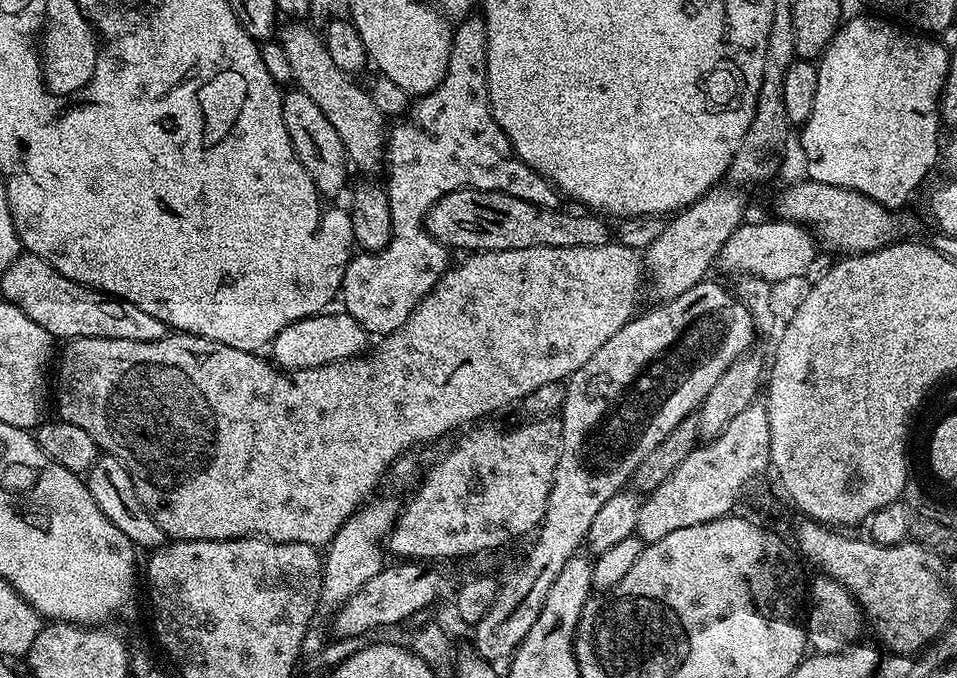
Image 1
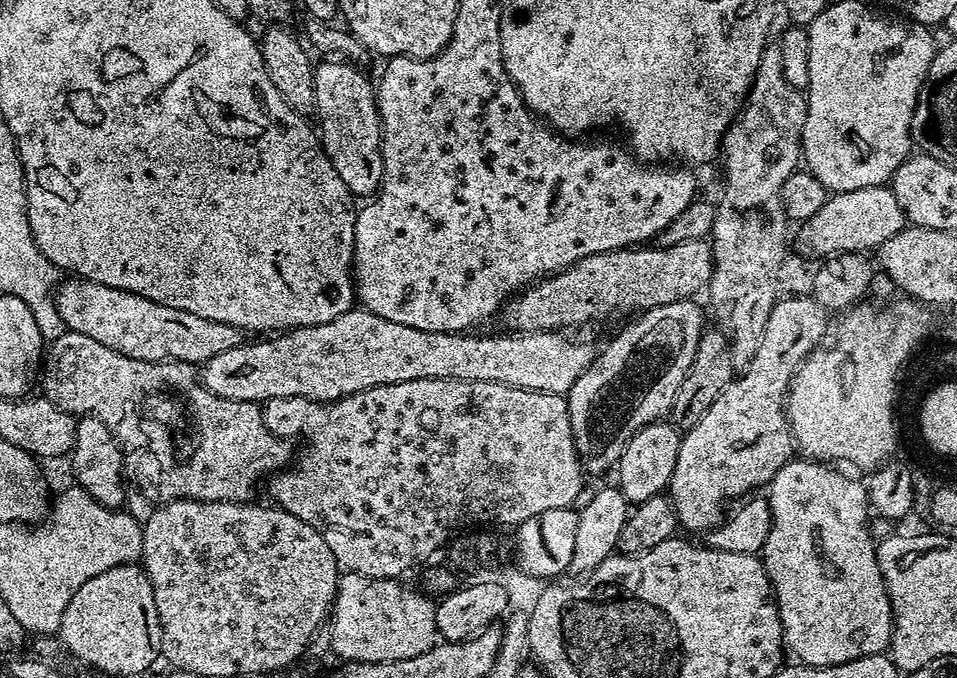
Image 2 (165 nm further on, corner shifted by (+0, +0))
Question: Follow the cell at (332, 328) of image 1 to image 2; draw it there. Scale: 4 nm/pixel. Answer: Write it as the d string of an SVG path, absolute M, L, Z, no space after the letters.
M353 306L346 314L338 314L338 318L330 322L284 330L271 338L253 339L256 340L253 344L241 342L234 346L234 350L222 350L222 354L214 354L214 358L204 361L198 375L206 390L222 398L257 402L277 400L283 396L304 396L313 402L331 402L374 386L422 378L498 382L511 388L564 396L592 365L594 359L594 351L592 352L590 345L567 340L567 335L558 332L504 334L508 336L472 335L476 334L414 330L414 326L398 326L398 322L378 318L378 314Z

